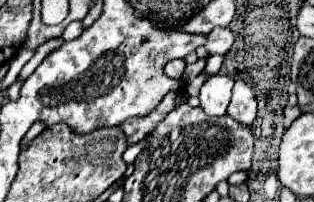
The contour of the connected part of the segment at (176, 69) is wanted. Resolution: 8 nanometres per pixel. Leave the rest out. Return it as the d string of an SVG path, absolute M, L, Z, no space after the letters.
M176 59L166 64L164 73L171 79L181 79L186 68L184 59Z

